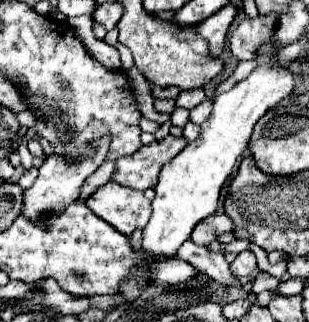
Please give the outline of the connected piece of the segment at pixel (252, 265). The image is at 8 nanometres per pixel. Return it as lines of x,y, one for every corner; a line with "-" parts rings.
249,250
241,252
241,254
231,262
231,272
233,272
233,276
237,276
239,280
251,278
251,276
257,272
257,260
255,260
253,252
249,252

